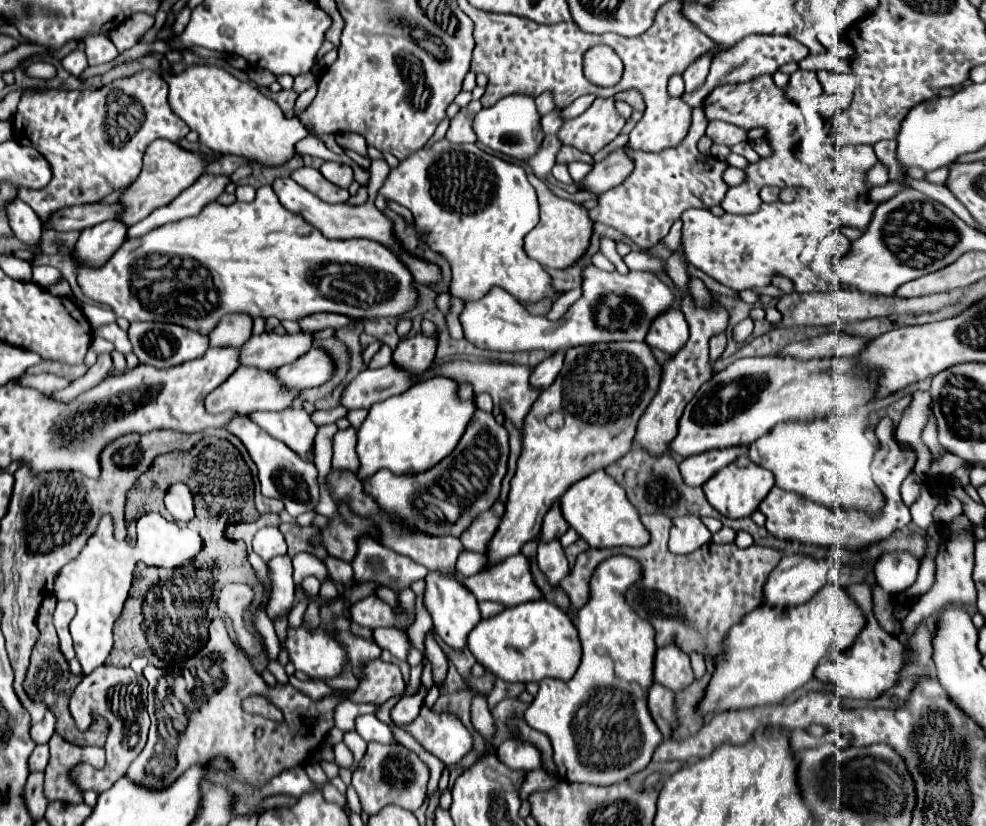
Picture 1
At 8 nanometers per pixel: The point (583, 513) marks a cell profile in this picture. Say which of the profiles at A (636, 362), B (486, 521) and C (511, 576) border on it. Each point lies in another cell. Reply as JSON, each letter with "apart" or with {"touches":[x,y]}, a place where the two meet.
{"A":{"touches":[579,480]},"B":"apart","C":"apart"}

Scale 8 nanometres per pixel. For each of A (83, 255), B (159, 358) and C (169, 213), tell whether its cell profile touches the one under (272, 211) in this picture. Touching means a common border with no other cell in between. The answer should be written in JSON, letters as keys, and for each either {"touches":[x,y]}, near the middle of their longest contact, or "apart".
{"A":{"touches":[102,263]},"B":{"touches":[171,322]},"C":{"touches":[173,221]}}

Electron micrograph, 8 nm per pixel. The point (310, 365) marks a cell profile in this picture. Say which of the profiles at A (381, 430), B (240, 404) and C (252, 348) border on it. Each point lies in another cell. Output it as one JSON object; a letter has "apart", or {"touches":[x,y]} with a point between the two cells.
{"A":"apart","B":{"touches":[284,383]},"C":{"touches":[293,360]}}

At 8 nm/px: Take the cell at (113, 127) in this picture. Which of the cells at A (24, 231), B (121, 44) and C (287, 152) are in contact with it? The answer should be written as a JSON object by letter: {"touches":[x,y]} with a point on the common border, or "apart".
{"A":{"touches":[31,209]},"B":"apart","C":{"touches":[171,106]}}

